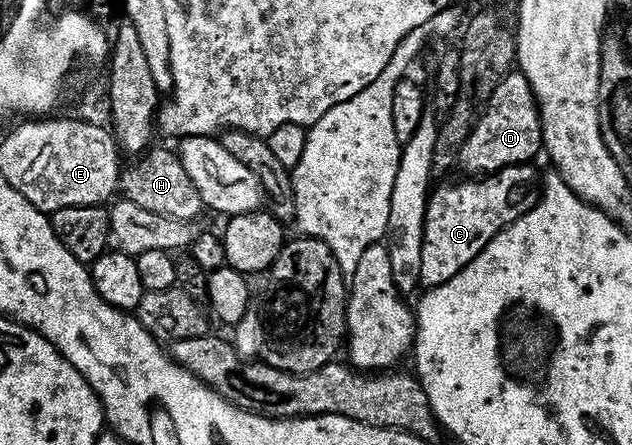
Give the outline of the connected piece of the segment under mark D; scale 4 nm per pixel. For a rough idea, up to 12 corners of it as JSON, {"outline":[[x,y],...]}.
{"outline":[[520,70],[503,78],[464,137],[473,178],[543,152],[541,116]]}

